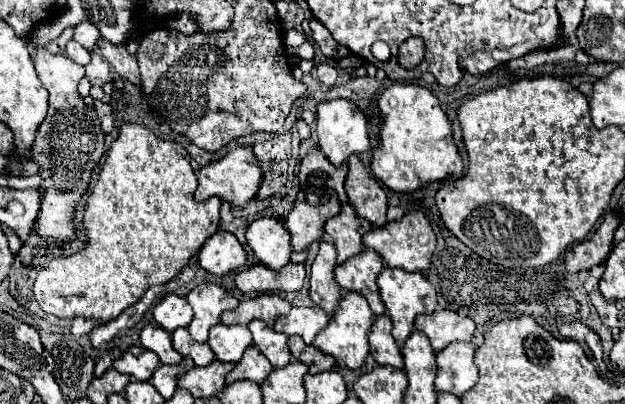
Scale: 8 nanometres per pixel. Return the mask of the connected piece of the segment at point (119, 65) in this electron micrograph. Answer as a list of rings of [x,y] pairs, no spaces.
[[[99,39],[97,43],[97,51],[105,57],[105,61],[127,81],[139,85],[141,83],[141,77],[139,77],[139,71],[137,71],[137,59],[129,55],[127,47],[121,45],[111,45],[107,39]]]

